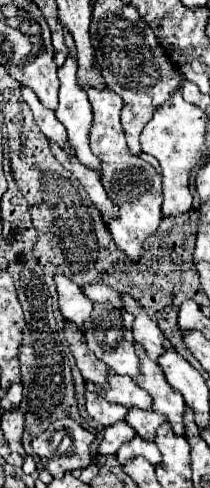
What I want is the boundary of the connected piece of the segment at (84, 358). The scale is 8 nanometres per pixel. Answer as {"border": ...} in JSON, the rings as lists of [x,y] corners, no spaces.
{"border":[[[65,323],[65,339],[69,343],[69,349],[77,361],[77,367],[83,375],[83,379],[95,387],[107,389],[107,377],[109,377],[109,367],[95,359],[95,355],[89,351],[87,343],[85,343],[85,335],[75,327],[75,323]]]}

